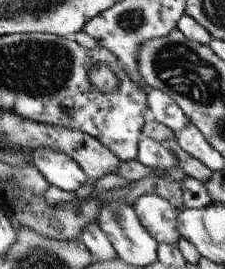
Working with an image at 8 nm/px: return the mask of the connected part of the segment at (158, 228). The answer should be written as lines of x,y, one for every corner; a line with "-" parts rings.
141,194
133,202
133,208
141,221
141,226
155,242
178,243
181,238
180,232
177,232
180,211
169,204
168,200
157,194

